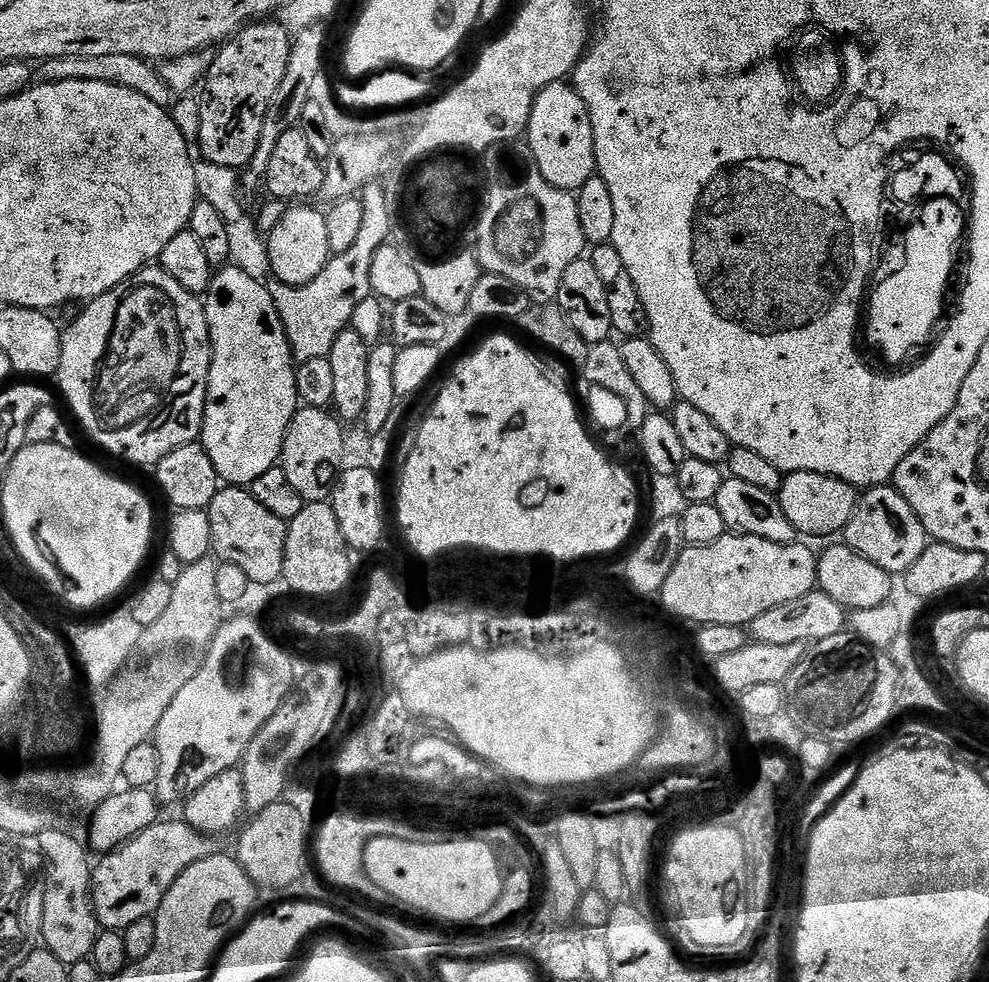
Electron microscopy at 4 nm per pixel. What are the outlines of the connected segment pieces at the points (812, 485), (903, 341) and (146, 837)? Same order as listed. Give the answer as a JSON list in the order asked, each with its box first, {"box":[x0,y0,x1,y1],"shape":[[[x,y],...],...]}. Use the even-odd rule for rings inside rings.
[{"box":[778,472,857,536],"shape":[[[789,472],[785,475],[778,499],[786,518],[790,518],[797,533],[808,536],[832,536],[843,533],[856,512],[857,489],[844,480],[813,472]]]},{"box":[872,204,960,364],"shape":[[[932,204],[924,212],[924,220],[912,228],[912,236],[907,237],[908,268],[876,292],[876,304],[872,304],[872,344],[876,344],[875,355],[886,363],[900,364],[913,359],[917,355],[916,344],[924,336],[931,336],[928,328],[932,328],[932,316],[940,312],[940,292],[944,292],[944,276],[948,276],[956,232],[960,232],[960,212],[952,204]]]},{"box":[90,819,217,930],"shape":[[[161,819],[137,836],[101,855],[90,872],[90,891],[94,897],[96,918],[108,930],[123,930],[138,920],[147,919],[159,908],[170,886],[195,860],[217,851],[217,841],[196,832],[183,819]]]}]

